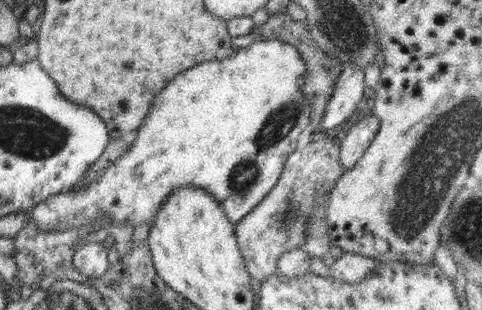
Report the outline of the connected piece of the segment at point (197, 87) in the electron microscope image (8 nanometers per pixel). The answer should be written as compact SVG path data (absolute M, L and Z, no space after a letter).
M255 40L250 46L235 50L233 55L224 58L224 60L207 61L189 70L179 72L171 81L166 83L164 90L156 93L150 112L146 115L144 122L130 137L130 147L124 151L122 157L118 157L118 161L114 161L112 165L100 172L100 175L94 181L90 181L90 185L65 193L55 194L47 200L40 202L31 211L31 220L36 222L36 226L42 232L64 232L64 230L70 230L70 228L92 226L98 220L104 222L104 219L102 219L104 216L110 222L109 227L138 226L138 224L148 224L150 226L156 220L156 214L158 214L160 206L163 206L165 199L168 199L172 192L176 192L176 190L180 190L184 186L196 186L196 188L200 188L204 192L211 194L212 198L222 207L231 223L236 224L240 222L250 210L258 206L260 202L263 202L268 192L272 190L272 187L276 186L276 182L278 182L278 178L282 174L288 156L295 151L298 136L300 136L303 130L306 130L306 126L311 122L311 106L308 104L308 99L304 98L304 92L302 91L304 75L306 73L308 71L305 70L304 62L301 54L298 53L298 49L293 44L282 42L281 40Z

